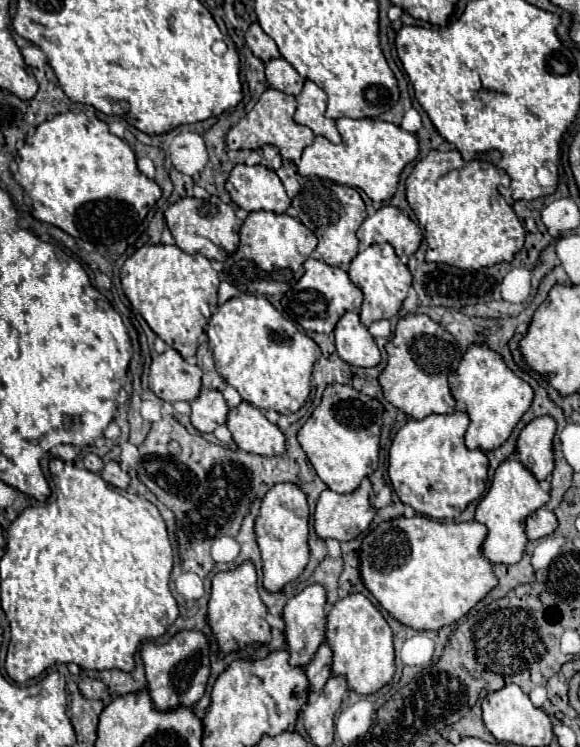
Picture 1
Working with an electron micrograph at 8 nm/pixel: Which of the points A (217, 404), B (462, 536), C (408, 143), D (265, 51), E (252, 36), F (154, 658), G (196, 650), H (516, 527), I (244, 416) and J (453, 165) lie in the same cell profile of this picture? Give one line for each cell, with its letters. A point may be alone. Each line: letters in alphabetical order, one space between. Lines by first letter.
A
B
C
D E
F G
H
I
J

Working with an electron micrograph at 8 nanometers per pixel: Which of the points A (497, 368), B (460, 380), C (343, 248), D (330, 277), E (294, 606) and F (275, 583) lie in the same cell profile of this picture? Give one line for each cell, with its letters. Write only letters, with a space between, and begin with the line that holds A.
A B
C
D
E
F

